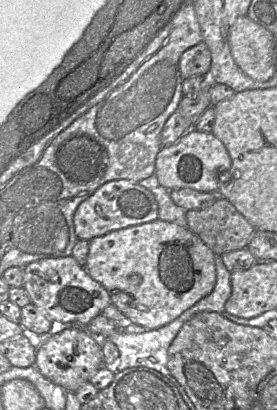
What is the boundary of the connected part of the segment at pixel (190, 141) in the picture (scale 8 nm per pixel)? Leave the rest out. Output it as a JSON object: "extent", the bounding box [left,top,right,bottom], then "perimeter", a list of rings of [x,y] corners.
{"extent":[155,128,231,193],"perimeter":[[[194,128],[186,132],[174,144],[163,146],[155,163],[155,176],[168,190],[191,188],[200,192],[217,193],[224,175],[231,168],[231,157],[225,145],[213,135]]]}

